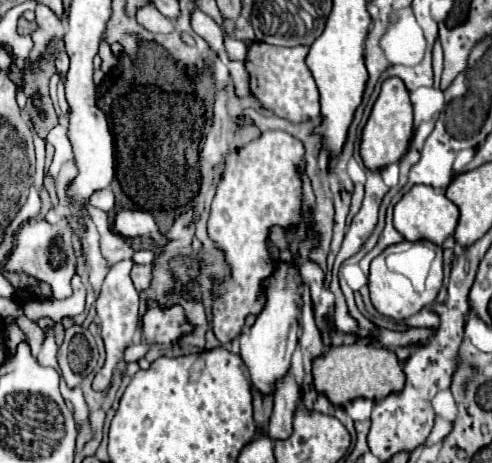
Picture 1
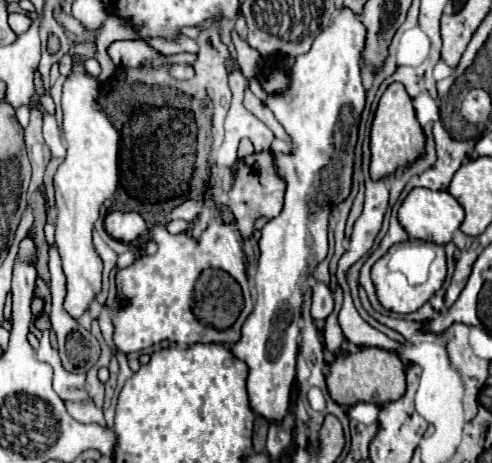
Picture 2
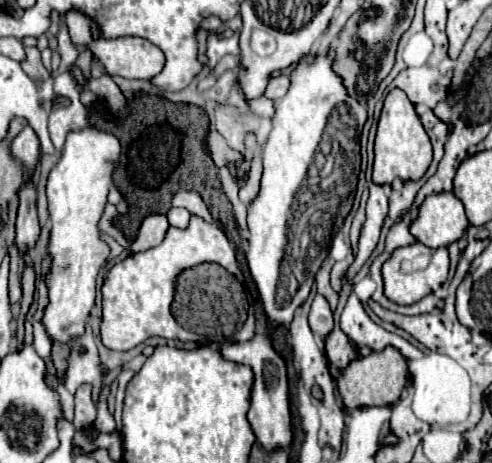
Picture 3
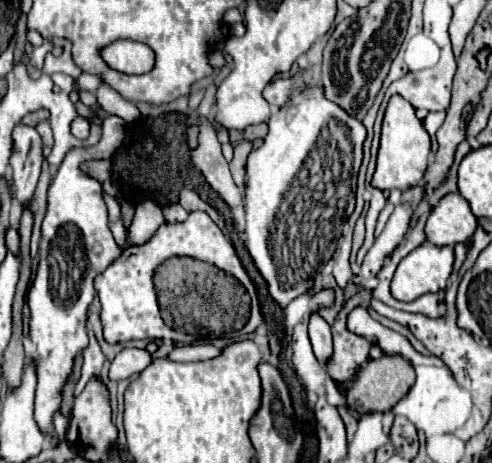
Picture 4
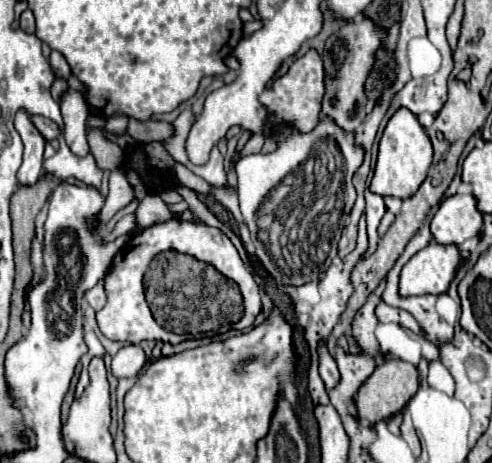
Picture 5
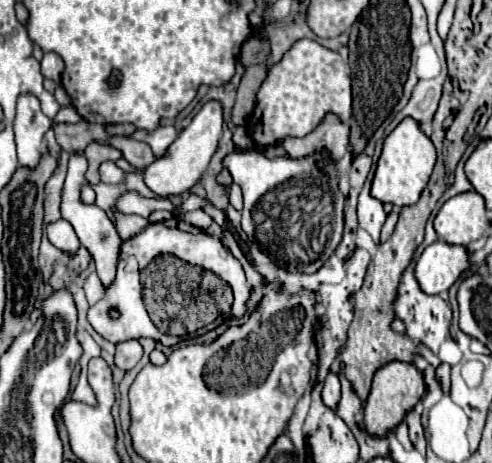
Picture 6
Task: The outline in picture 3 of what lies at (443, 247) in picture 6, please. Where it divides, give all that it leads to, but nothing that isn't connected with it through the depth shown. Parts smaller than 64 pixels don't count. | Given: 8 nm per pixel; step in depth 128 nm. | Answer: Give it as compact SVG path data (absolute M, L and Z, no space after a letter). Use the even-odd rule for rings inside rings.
M414 242L412 246L406 246L406 248L396 248L392 252L392 256L384 262L382 266L382 278L384 278L384 296L400 306L408 306L408 304L414 304L416 300L422 300L426 294L430 294L434 288L438 288L440 284L446 282L446 276L448 276L448 250L446 248L438 248L433 250L420 244L420 242ZM418 254L430 254L432 260L430 260L430 266L426 270L420 270L420 272L412 272L412 274L400 274L400 262L404 258L414 258Z

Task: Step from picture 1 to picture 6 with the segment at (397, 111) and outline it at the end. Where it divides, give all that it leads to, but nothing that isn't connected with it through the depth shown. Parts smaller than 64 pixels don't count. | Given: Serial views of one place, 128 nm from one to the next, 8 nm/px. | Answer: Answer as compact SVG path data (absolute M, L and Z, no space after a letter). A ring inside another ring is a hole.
M404 118L384 140L382 154L376 164L374 180L372 180L372 196L382 200L384 204L410 206L416 204L436 162L436 148L432 140L420 130L416 120Z

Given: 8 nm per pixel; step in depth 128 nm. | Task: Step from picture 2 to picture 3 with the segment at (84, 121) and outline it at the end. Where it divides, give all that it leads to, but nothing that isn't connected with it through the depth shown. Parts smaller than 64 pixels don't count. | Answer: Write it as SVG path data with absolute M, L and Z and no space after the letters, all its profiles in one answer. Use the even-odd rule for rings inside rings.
M96 126L70 130L62 148L62 156L48 176L46 194L52 220L48 250L54 260L48 278L50 304L44 312L44 326L50 338L68 342L70 338L80 336L94 306L98 270L110 252L108 246L100 240L98 220L106 206L120 150L120 140L114 134L98 130Z

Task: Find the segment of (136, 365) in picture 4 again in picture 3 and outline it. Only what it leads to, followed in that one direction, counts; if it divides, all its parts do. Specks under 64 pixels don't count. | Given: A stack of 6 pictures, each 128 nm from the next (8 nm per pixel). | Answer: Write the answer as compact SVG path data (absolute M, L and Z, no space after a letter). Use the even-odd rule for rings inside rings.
M102 386L100 398L96 403L97 416L93 425L96 429L102 432L116 434L121 437L120 432L116 429L114 418L107 408L107 398L109 391L109 386Z

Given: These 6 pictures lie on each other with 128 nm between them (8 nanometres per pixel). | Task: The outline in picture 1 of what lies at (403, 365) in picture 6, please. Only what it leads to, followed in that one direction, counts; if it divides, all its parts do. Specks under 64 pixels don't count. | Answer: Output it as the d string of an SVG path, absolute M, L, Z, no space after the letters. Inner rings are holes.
M362 340L350 346L332 346L326 354L312 362L312 374L316 390L336 406L354 398L368 398L376 402L404 388L404 372L396 354Z

